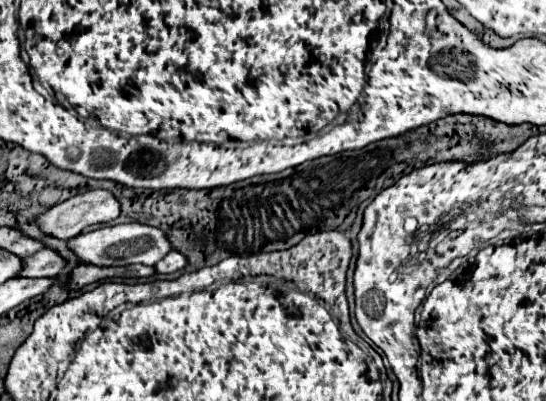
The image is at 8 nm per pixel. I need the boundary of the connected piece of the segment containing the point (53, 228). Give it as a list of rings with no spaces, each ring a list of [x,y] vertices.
[[[96,189],[96,191],[86,191],[82,195],[70,197],[68,201],[62,201],[50,209],[46,209],[44,213],[36,215],[36,225],[42,229],[44,235],[56,237],[56,239],[72,239],[76,235],[80,235],[86,227],[90,225],[98,225],[98,223],[108,223],[114,221],[120,215],[120,203],[116,201],[116,197],[110,191],[104,189]]]

